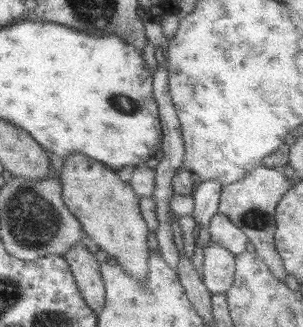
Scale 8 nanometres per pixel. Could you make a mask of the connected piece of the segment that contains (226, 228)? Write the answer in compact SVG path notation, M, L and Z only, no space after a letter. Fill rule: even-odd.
M219 211L212 216L208 231L211 239L231 251L232 255L238 256L246 251L247 235Z

